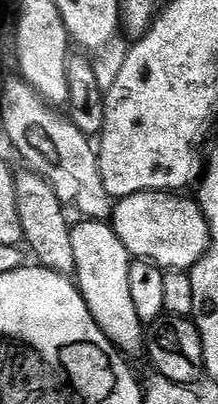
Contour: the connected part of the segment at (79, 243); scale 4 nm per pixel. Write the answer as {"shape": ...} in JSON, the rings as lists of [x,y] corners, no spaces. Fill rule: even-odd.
{"shape":[[[83,219],[78,223],[80,225],[76,224],[71,230],[71,238],[75,260],[73,277],[79,286],[79,294],[89,307],[95,325],[114,343],[120,353],[142,354],[145,349],[145,323],[137,315],[137,307],[133,307],[133,295],[129,292],[132,250],[128,242],[117,236],[107,221]]]}

